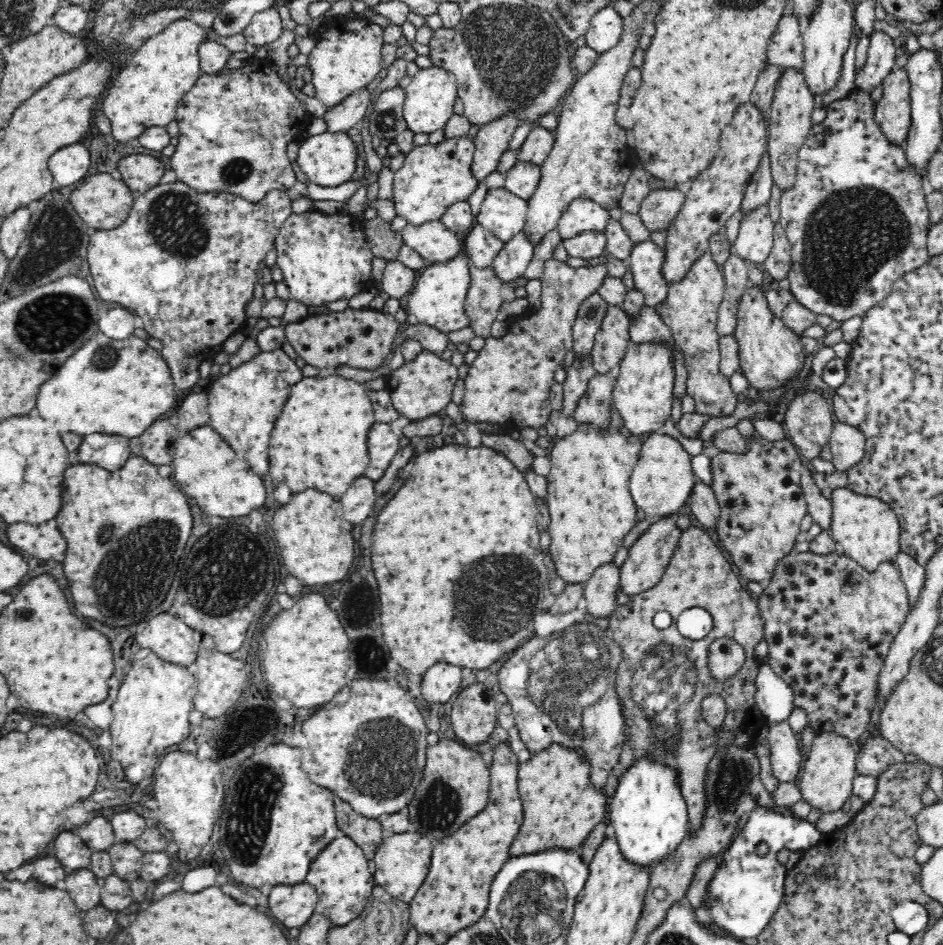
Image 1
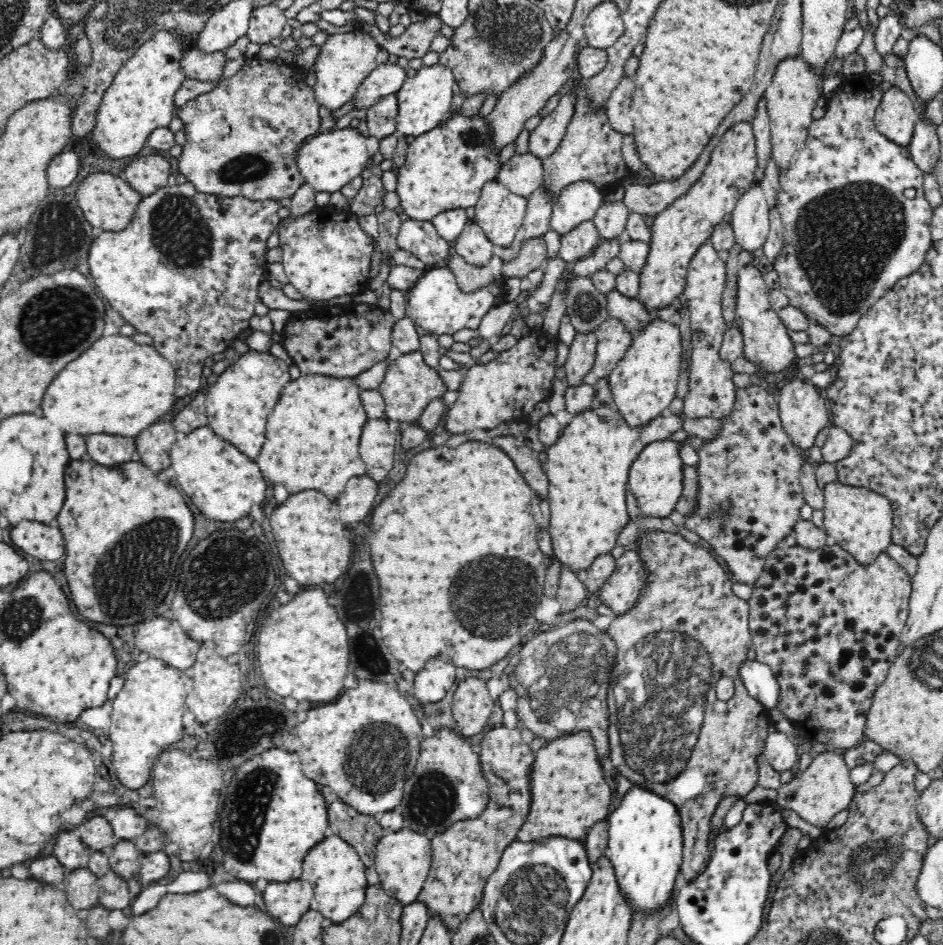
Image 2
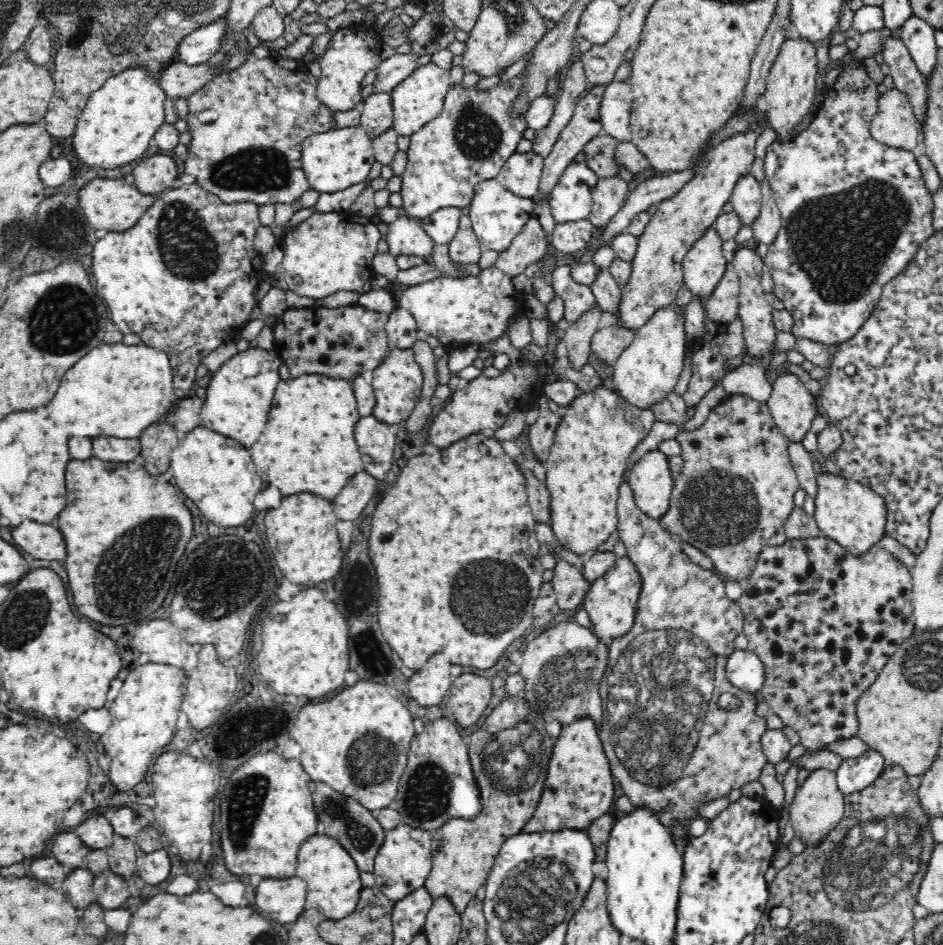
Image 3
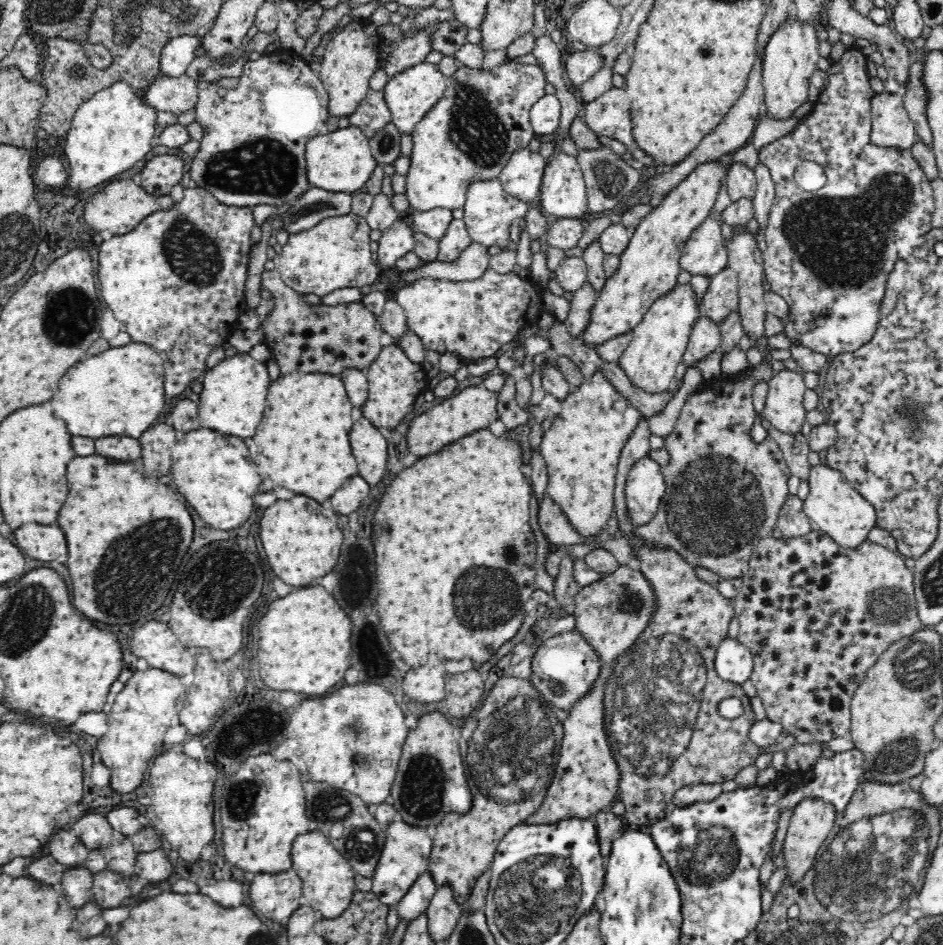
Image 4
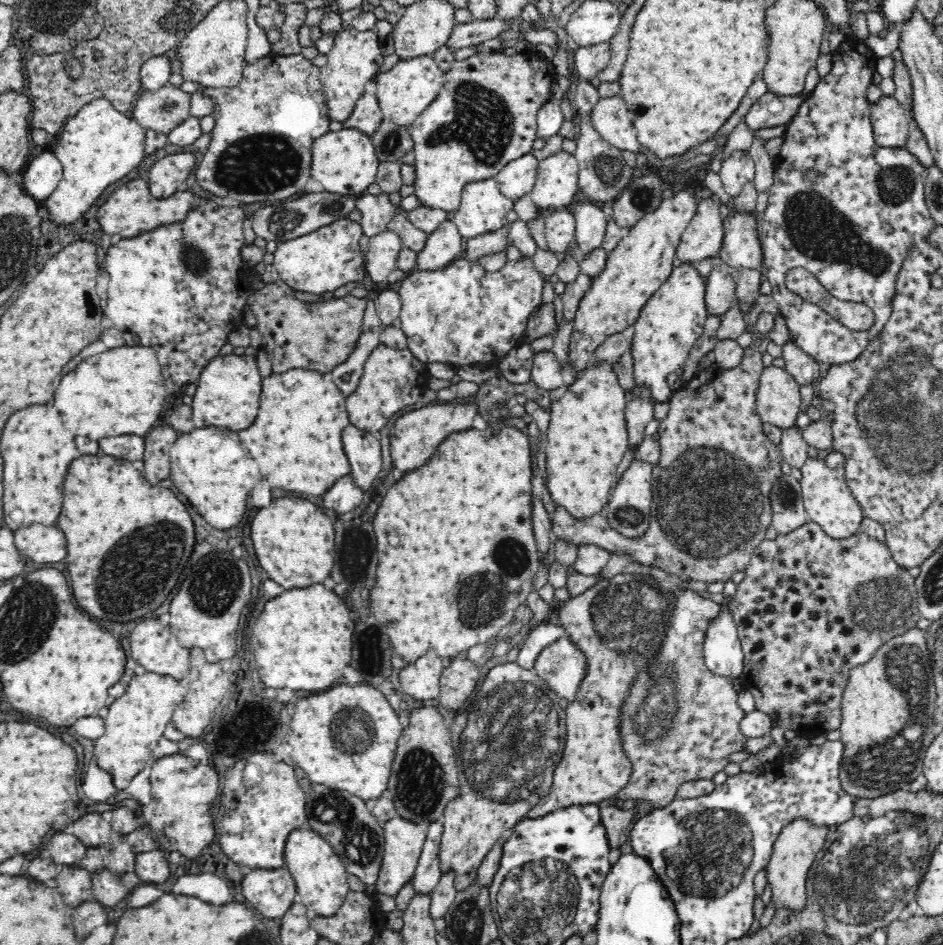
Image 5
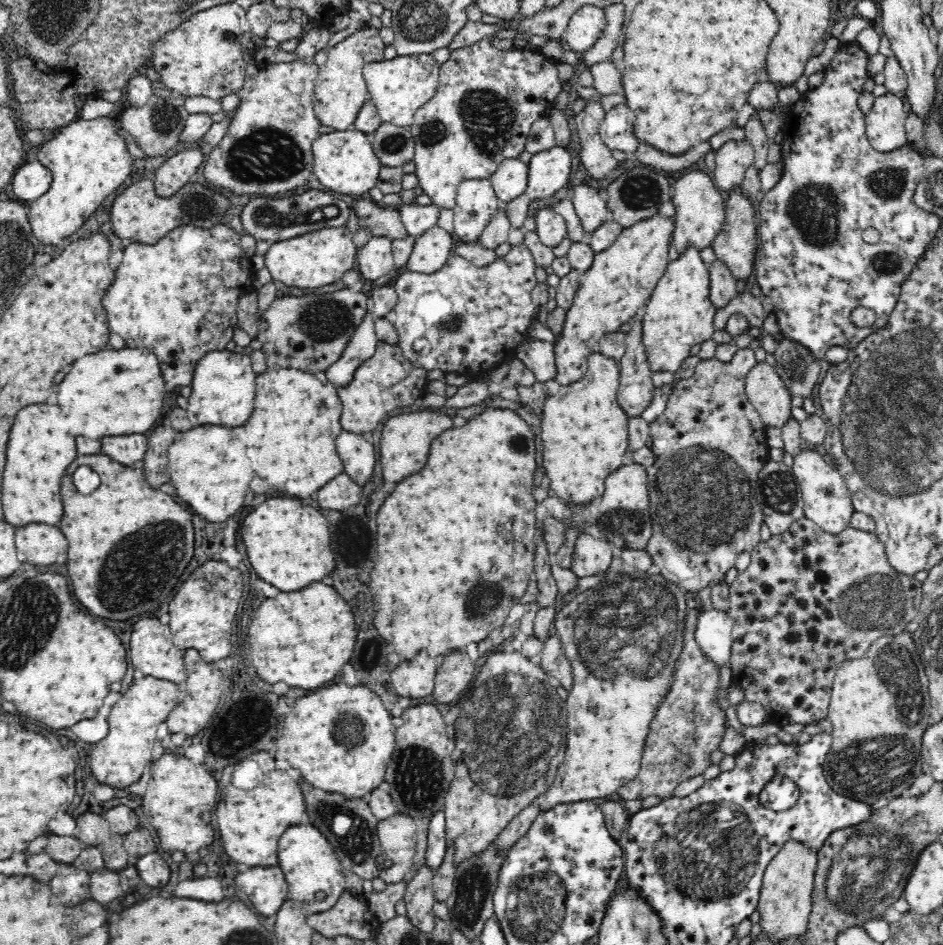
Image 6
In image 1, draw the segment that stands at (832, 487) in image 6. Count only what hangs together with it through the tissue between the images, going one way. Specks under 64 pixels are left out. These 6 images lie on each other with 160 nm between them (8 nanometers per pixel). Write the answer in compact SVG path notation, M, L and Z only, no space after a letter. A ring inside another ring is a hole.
M844 487L834 488L832 503L831 538L842 545L842 553L850 556L865 570L873 572L883 563L892 561L900 552L901 526L893 508L875 496L864 496Z

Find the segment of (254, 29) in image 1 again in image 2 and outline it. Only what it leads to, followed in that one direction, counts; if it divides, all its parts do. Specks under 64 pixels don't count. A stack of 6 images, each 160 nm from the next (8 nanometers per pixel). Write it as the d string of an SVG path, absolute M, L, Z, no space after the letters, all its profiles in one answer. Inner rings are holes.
M276 2L253 9L248 20L247 37L259 45L270 43L270 40L280 36L286 19L285 11Z

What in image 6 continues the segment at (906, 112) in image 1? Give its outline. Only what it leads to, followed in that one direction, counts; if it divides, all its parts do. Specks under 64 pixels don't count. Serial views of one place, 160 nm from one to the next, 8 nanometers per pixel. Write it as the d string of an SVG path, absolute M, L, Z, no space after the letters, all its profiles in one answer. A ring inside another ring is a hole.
M887 92L875 98L872 109L865 115L865 134L872 148L878 152L892 152L908 144L905 130L907 114L907 101L902 95Z

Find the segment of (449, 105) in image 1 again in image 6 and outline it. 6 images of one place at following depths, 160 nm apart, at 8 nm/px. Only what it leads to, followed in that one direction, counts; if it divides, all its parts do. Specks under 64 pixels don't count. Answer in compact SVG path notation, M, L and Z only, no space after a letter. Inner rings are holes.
M431 54L398 55L392 60L366 64L363 67L363 80L370 103L374 104L382 123L410 128L418 108L432 99L438 91L440 68Z

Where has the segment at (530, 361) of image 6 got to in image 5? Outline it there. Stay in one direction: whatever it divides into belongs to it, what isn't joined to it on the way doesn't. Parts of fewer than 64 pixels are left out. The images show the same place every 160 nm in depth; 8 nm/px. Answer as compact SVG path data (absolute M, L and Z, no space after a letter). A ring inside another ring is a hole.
M551 350L534 352L531 378L538 387L550 391L560 388L564 384L560 374L562 374L560 361Z

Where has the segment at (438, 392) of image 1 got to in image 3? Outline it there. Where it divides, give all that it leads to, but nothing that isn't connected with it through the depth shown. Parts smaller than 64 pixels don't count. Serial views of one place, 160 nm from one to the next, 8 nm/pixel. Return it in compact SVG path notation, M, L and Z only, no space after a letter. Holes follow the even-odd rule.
M394 347L373 370L374 416L384 424L403 424L410 416L423 387L423 370L414 358L412 349Z

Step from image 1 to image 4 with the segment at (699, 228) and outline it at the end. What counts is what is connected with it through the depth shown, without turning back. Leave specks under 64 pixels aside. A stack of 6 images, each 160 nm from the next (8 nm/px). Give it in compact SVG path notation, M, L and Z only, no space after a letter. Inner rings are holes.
M722 158L695 168L631 231L628 246L618 254L618 270L606 278L590 308L588 327L580 336L586 347L596 348L610 338L634 329L641 324L650 304L676 286L681 269L679 260L686 240L713 211L720 180L727 178L728 165L729 162Z

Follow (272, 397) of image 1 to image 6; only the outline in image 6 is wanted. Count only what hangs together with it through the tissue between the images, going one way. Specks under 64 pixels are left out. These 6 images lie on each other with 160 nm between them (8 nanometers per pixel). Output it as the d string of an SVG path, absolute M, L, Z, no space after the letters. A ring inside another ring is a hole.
M223 351L208 352L198 361L188 398L188 420L194 426L242 426L254 410L254 370L250 357L243 353Z

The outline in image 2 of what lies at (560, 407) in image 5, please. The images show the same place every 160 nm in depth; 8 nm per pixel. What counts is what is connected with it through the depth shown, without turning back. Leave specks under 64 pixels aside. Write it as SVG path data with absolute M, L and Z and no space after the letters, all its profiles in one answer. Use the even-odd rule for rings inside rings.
M595 403L594 407L573 416L556 442L545 449L547 460L544 463L544 472L550 480L548 500L552 510L549 536L554 558L557 558L562 566L570 568L576 574L584 572L598 556L609 554L617 545L619 533L630 521L626 511L626 492L622 490L627 486L631 464L647 444L666 440L670 432L676 432L680 428L682 421L678 419L678 415L668 412L656 416L646 424L630 426L614 404L606 403Z

